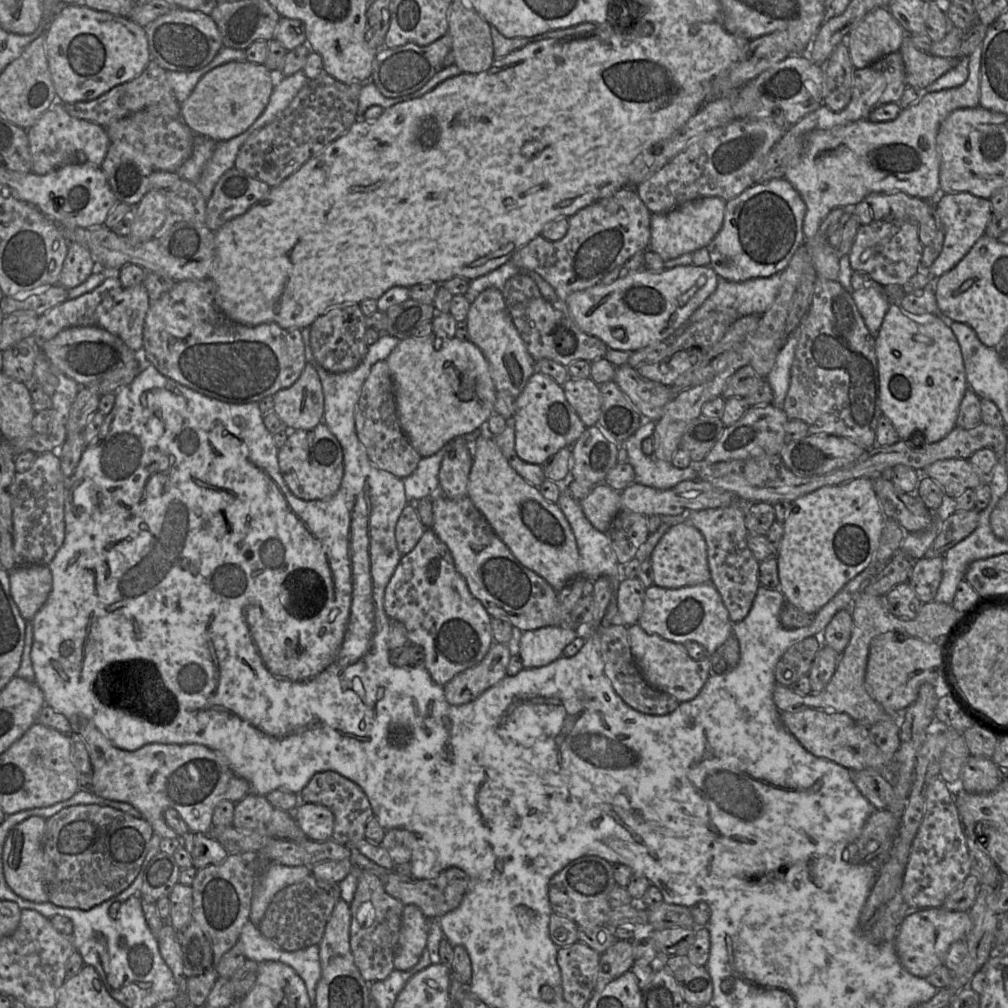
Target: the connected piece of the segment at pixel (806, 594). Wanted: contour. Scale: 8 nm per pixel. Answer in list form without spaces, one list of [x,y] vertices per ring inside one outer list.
[[[868,477],[839,485],[827,485],[793,500],[791,512],[783,522],[784,534],[776,552],[778,589],[785,596],[786,602],[805,613],[816,614],[848,581],[872,562],[885,519],[873,489],[872,479]]]

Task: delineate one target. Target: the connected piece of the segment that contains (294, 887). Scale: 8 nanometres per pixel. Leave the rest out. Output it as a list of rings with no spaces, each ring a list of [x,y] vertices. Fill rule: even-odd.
[[[311,874],[277,892],[257,927],[264,937],[285,951],[318,945],[331,913],[341,899],[340,892],[338,883],[317,879]]]

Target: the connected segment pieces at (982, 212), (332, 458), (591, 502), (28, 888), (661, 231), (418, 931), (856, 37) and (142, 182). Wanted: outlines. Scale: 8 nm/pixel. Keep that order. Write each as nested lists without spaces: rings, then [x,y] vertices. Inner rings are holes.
[[[968,192],[943,195],[936,203],[936,218],[944,231],[943,249],[930,267],[925,267],[921,264],[918,273],[940,277],[954,268],[979,238],[986,234],[986,228],[992,215],[993,210],[989,199],[984,199]]]
[[[323,422],[310,430],[291,430],[285,444],[278,449],[280,473],[291,493],[303,500],[326,500],[335,495],[341,487],[344,475],[344,461],[341,444]]]
[[[603,482],[592,487],[588,496],[579,504],[589,522],[597,530],[607,533],[622,508],[621,491]]]
[[[32,816],[14,826],[3,847],[2,863],[4,878],[9,888],[22,899],[35,903],[48,902],[47,885],[56,874],[56,867],[45,855],[42,839],[46,819]]]
[[[706,197],[686,202],[665,213],[652,214],[649,250],[666,262],[707,247],[722,227],[725,206],[726,202],[721,198]]]
[[[404,905],[394,957],[394,968],[408,971],[420,960],[426,948],[429,929],[426,926],[426,916],[415,905]]]
[[[887,8],[865,15],[848,34],[846,45],[855,69],[863,69],[878,59],[900,50],[907,34]]]
[[[126,142],[111,143],[100,167],[117,201],[129,206],[135,206],[150,191],[149,175],[159,171],[149,168],[148,158]]]

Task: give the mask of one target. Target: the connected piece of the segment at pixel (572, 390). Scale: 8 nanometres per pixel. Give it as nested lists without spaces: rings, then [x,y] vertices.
[[[569,377],[562,385],[564,395],[585,427],[597,424],[601,408],[599,385],[590,377],[575,379]]]

